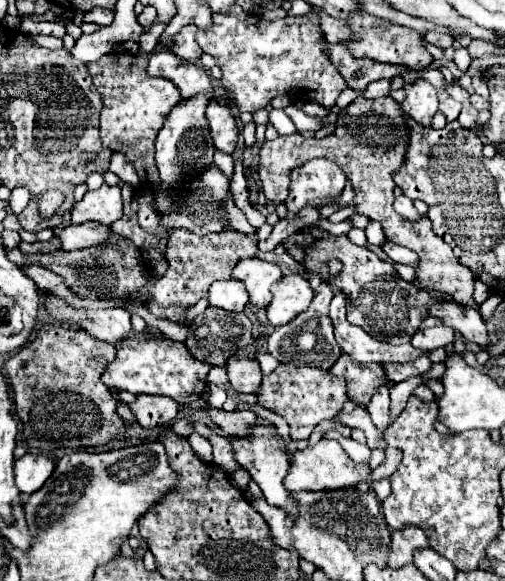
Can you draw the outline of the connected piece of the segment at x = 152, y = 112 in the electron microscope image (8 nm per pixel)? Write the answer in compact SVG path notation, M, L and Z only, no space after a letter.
M112 52L100 60L88 64L92 82L102 96L104 108L100 114L100 136L102 144L114 152L122 152L136 168L140 184L146 190L152 190L158 184L158 168L155 162L155 138L162 128L170 110L182 100L174 82L166 78L152 78L146 72L148 56L132 56Z

